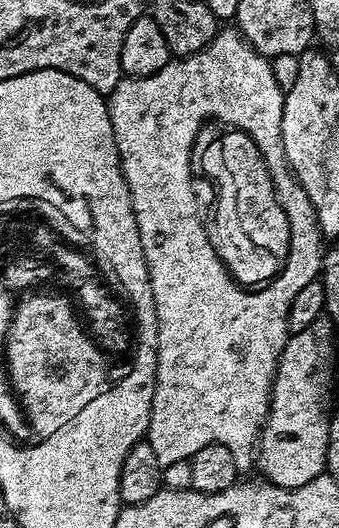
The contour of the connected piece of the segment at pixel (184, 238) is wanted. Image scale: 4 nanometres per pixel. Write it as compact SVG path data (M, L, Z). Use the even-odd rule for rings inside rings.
M227 30L220 31L219 35L213 38L213 42L209 42L209 46L205 46L205 50L201 50L192 56L171 58L165 67L157 70L156 73L149 74L145 77L128 76L120 79L119 85L109 93L107 109L109 110L109 118L113 126L115 145L119 151L123 177L127 179L127 189L131 195L131 205L135 211L135 221L141 234L141 246L143 247L145 262L149 270L149 278L153 286L153 302L155 303L157 318L159 319L159 365L157 366L157 374L155 375L153 410L149 418L145 442L149 446L153 446L153 450L157 453L157 462L163 468L170 466L173 462L190 460L193 454L197 454L197 450L201 450L201 446L209 446L210 444L229 446L229 450L233 450L233 458L241 470L247 470L250 464L252 467L253 449L257 444L257 433L262 429L267 410L271 406L271 383L275 380L275 371L279 365L279 355L281 355L283 347L287 344L289 335L287 331L289 306L293 302L293 297L297 295L297 290L302 290L304 286L309 286L309 282L316 280L321 272L321 247L319 248L321 233L317 226L315 211L305 194L305 190L301 190L301 186L295 181L295 176L287 166L285 146L281 142L281 114L283 113L284 95L285 89L277 86L277 78L273 78L270 59L263 56L257 50L253 50L251 45L235 30L232 30L232 32L227 32ZM212 115L222 117L222 121L228 129L244 132L249 139L256 143L257 150L261 150L263 160L267 163L267 168L271 172L271 181L275 183L279 193L281 210L285 210L287 221L289 222L291 237L289 238L289 254L287 255L286 262L288 265L287 271L285 271L282 279L278 283L267 287L260 287L258 290L248 290L228 276L227 270L223 266L223 261L215 253L215 246L209 239L208 229L205 227L205 224L203 228L202 222L199 221L201 209L195 203L195 184L191 180L191 164L193 168L193 151L191 148L197 138L197 130L200 129L200 125L206 121L206 118Z

